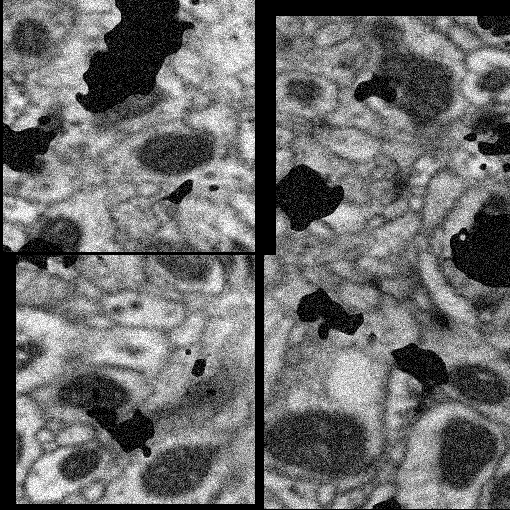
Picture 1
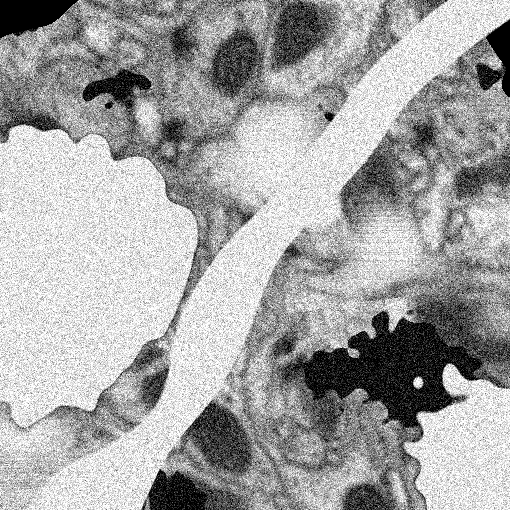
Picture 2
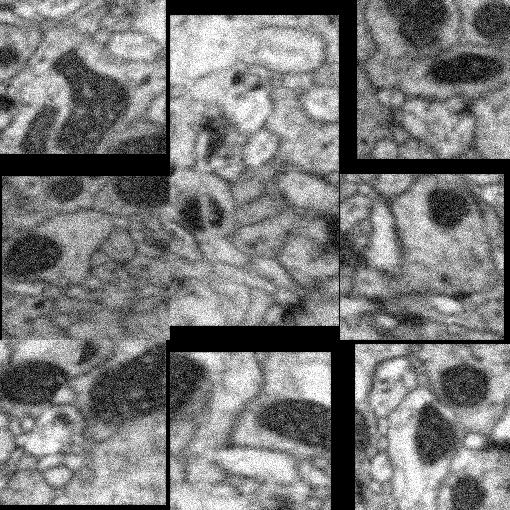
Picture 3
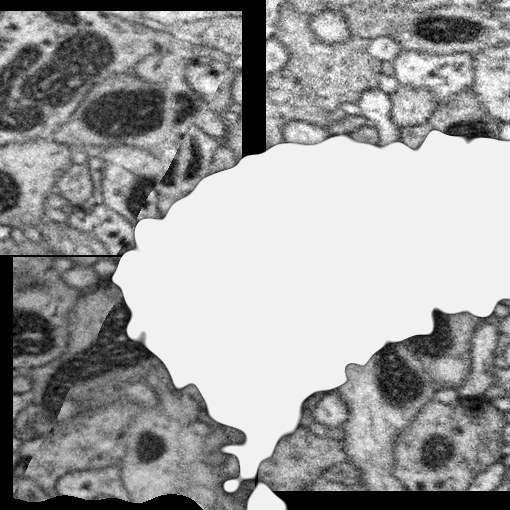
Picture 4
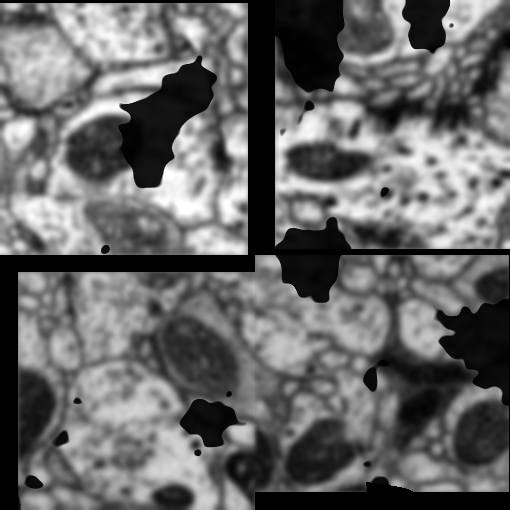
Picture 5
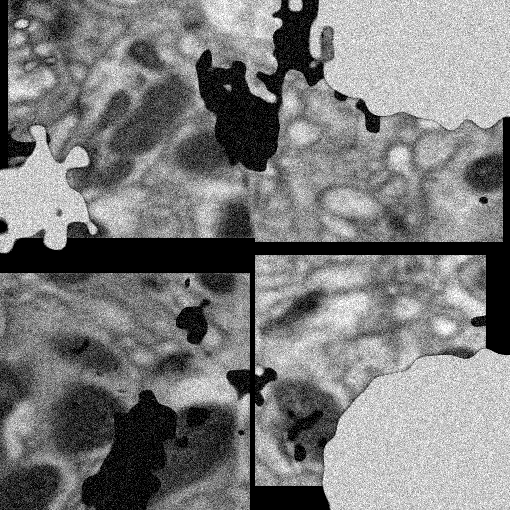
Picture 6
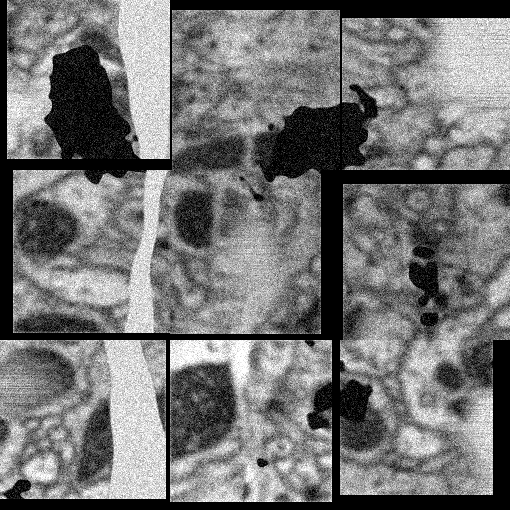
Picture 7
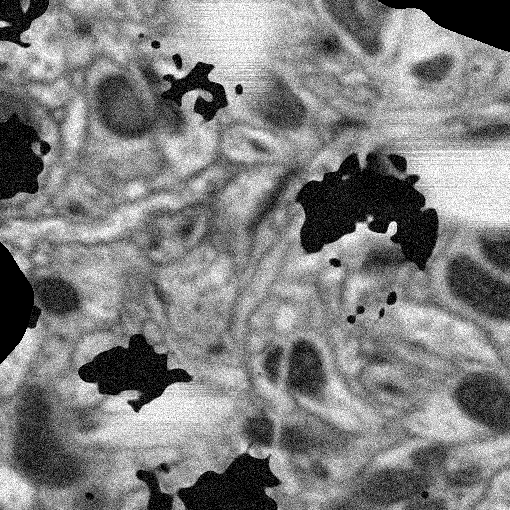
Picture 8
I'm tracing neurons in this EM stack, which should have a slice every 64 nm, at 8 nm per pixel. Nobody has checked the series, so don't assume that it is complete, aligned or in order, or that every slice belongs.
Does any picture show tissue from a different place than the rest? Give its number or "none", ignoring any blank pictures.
5

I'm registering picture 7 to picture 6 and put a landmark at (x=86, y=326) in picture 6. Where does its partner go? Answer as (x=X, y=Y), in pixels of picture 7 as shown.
(x=60, y=305)

